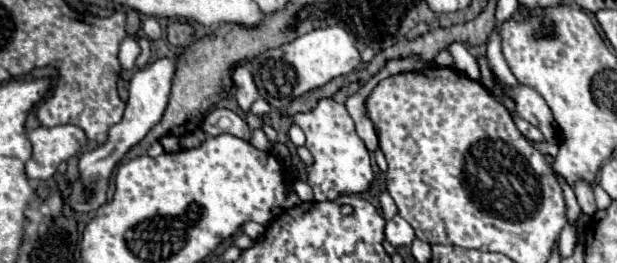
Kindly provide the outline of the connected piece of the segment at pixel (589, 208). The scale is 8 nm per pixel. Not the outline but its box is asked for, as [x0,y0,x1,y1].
[576,181,596,215]

